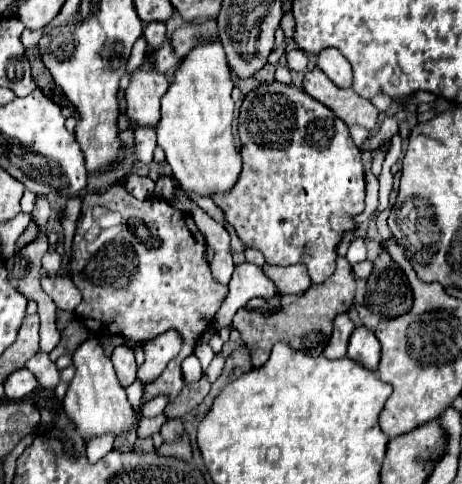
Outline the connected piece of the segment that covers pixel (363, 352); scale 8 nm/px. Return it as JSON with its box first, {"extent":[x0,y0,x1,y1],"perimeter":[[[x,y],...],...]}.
{"extent":[347,327,379,369],"perimeter":[[[355,327],[355,331],[349,337],[349,349],[347,355],[367,369],[377,369],[379,365],[379,341],[373,331],[367,327]]]}

